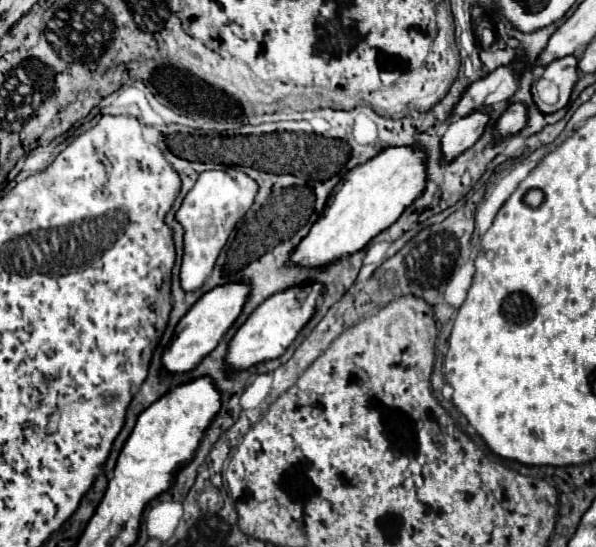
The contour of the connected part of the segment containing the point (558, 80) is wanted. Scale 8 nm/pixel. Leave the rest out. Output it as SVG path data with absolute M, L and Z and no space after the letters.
M575 55L557 59L557 61L553 61L553 63L545 69L543 79L555 83L559 95L557 95L557 101L551 103L551 105L545 103L545 101L541 101L541 99L537 99L537 97L533 97L535 105L539 107L539 111L541 111L543 115L555 113L555 111L559 111L559 109L563 109L563 107L567 105L569 95L571 95L571 89L573 89L575 81L579 79L577 75L579 75L579 73L577 73L577 57L575 57Z

